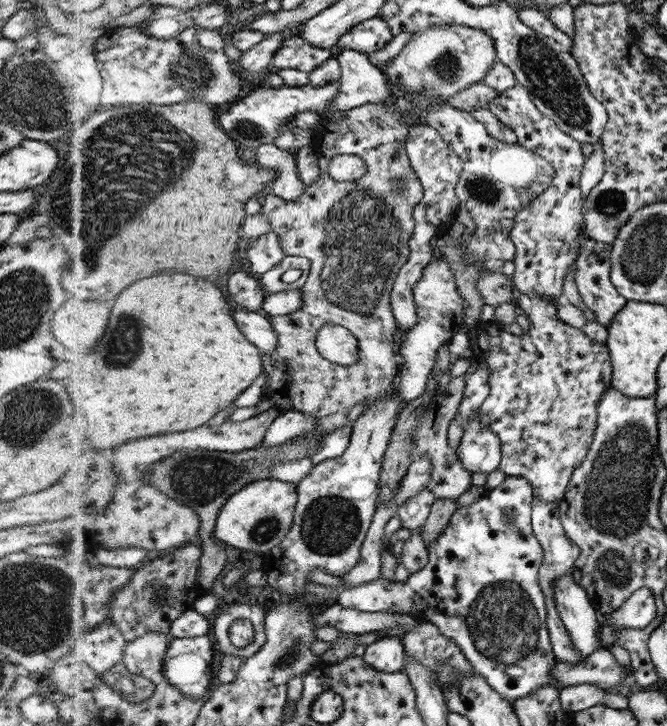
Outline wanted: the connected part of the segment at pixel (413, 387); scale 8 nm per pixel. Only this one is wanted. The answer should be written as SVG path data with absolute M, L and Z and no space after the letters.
M438 253L438 257L436 258L436 261L432 262L430 266L424 270L422 280L415 286L414 288L414 294L415 294L415 305L418 309L418 321L416 321L416 324L412 326L411 329L408 330L402 330L407 331L407 333L403 334L402 338L402 346L401 348L401 354L404 356L404 365L402 366L402 370L399 370L399 378L400 378L400 397L403 399L403 406L406 407L409 402L415 401L416 398L422 396L424 392L427 390L428 382L430 382L430 374L433 372L436 364L436 358L438 357L439 350L442 348L442 346L448 344L448 342L451 340L452 336L457 332L460 325L464 324L464 299L461 298L460 294L457 291L457 286L455 284L455 275L450 270L450 264L445 260L444 255L441 253Z

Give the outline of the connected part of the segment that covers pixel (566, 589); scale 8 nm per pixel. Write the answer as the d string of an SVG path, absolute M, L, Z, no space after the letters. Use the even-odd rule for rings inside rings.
M571 573L563 574L555 582L555 603L556 610L564 623L567 633L572 639L574 648L580 651L583 660L594 651L602 648L599 638L599 617L593 602L588 598L587 592L579 584L574 582Z

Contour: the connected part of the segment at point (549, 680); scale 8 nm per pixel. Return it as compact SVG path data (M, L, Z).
M506 475L505 480L498 487L486 491L482 499L466 507L458 506L442 536L427 546L429 561L422 570L400 583L378 578L357 587L345 588L339 592L336 602L360 612L382 612L392 608L390 612L403 612L433 622L444 636L460 647L473 670L483 674L487 682L511 704L527 698L541 686L554 686L554 690L558 691L560 684L553 677L556 658L552 654L546 628L547 599L539 581L543 545L535 537L531 525L535 501L528 479Z

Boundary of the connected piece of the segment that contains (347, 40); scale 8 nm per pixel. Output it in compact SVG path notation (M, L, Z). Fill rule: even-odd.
M379 16L360 22L339 38L338 46L348 51L373 53L392 40L390 26Z

